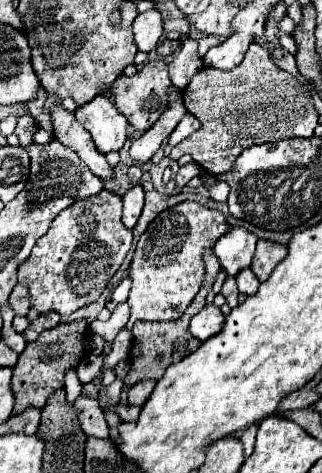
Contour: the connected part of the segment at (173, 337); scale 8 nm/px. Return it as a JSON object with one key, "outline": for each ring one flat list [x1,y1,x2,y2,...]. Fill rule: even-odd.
{"outline":[[210,248,204,252,204,266,206,266,206,274,204,274,202,288,198,290,196,298,192,300,192,304,186,308,186,312,178,320,170,320,170,322,136,322,134,324,134,328,132,328,134,342,132,342,132,350,130,350,130,370,126,374,126,378,124,378,124,390,132,388,136,382,146,380,146,378,152,378,152,380,158,382,164,376,164,370,168,366,172,366,174,362,186,358,188,354,192,354,202,344,198,338,194,338,190,334,188,324,190,324,190,318,204,308,204,304,206,304,204,300,206,300,208,292,212,290,216,274,220,272,218,258,216,258,216,254]]}

